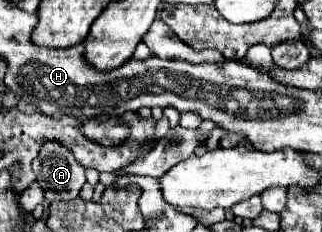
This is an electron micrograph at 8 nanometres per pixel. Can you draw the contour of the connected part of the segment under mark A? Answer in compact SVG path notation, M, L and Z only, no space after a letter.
M45 141L33 159L37 183L45 191L47 201L69 201L79 195L85 183L85 167L75 159L71 149L57 141Z

